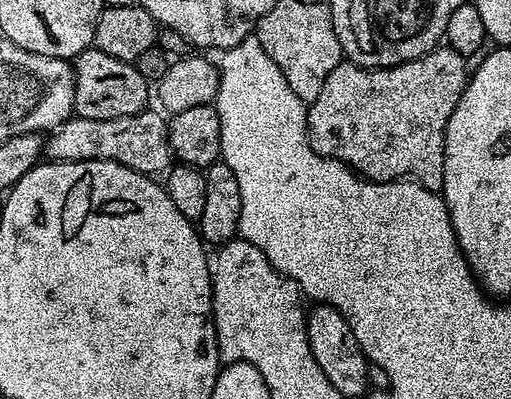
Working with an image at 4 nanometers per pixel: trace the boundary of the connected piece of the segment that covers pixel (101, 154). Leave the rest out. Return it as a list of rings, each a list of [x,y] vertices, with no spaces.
[[[153,110],[103,120],[73,115],[45,137],[44,152],[51,161],[111,160],[147,174],[165,173],[172,164],[167,121],[162,121]]]

